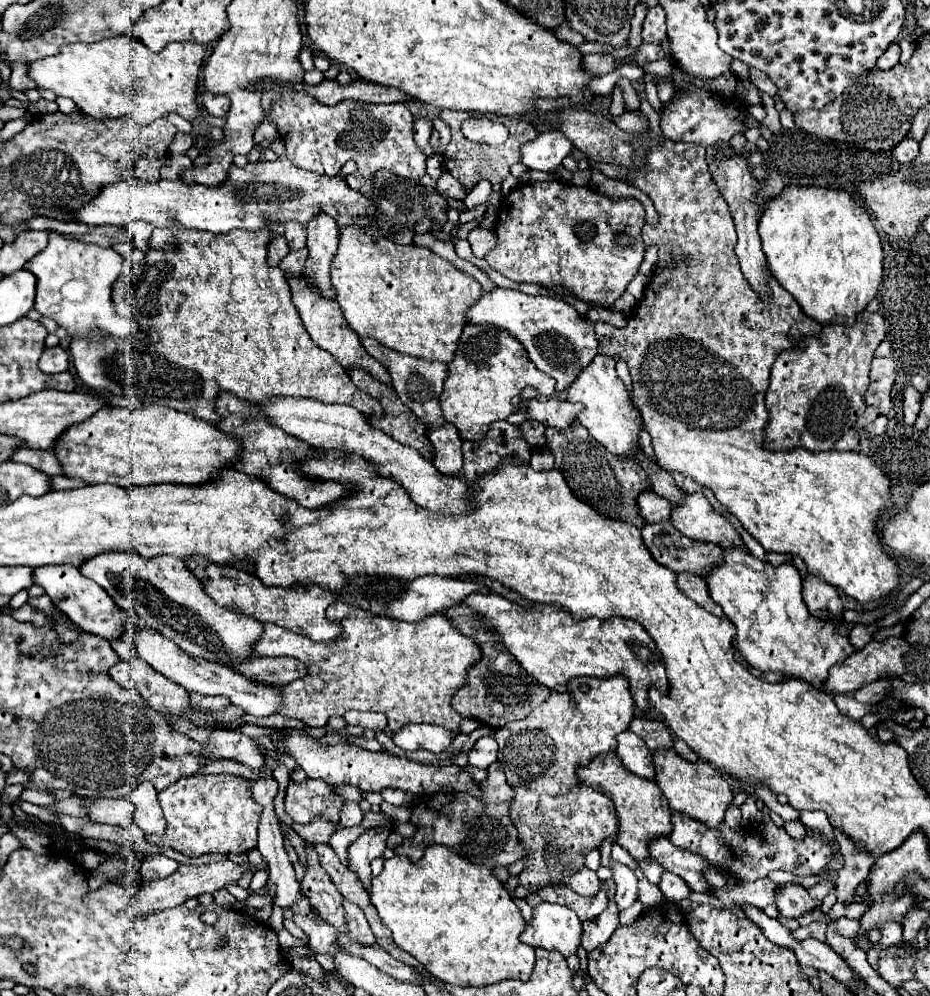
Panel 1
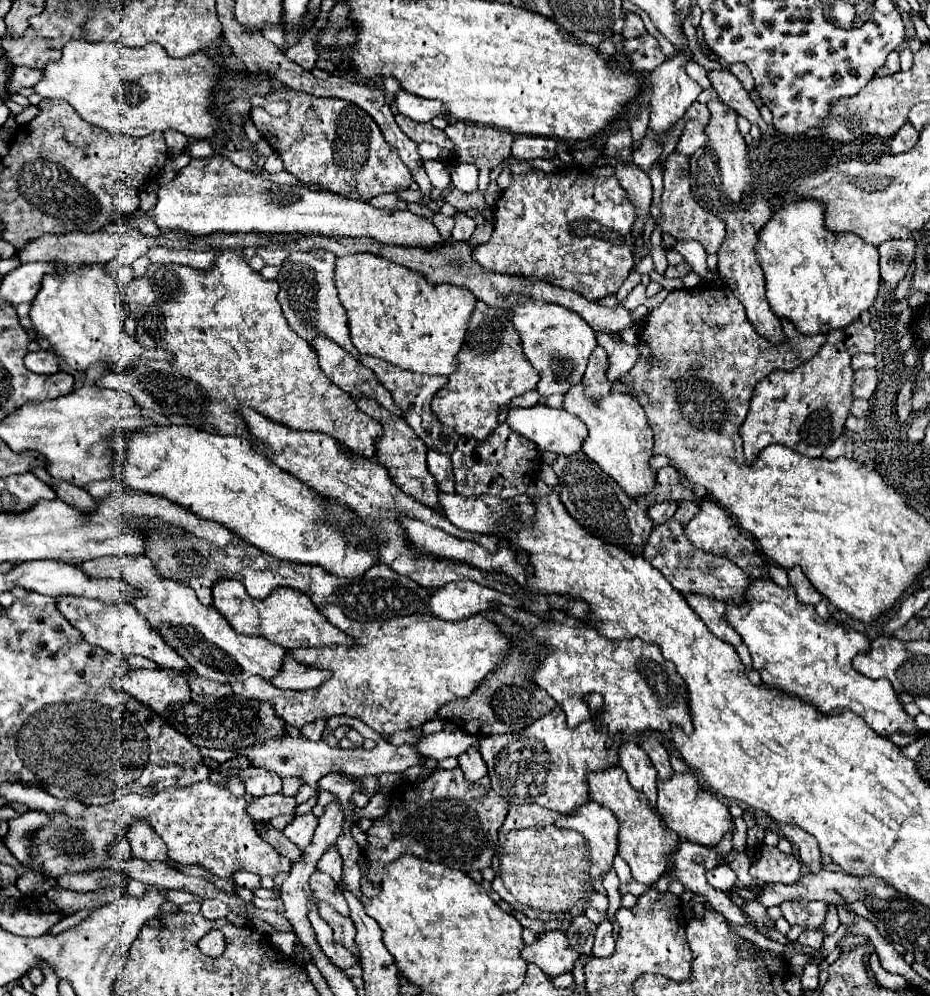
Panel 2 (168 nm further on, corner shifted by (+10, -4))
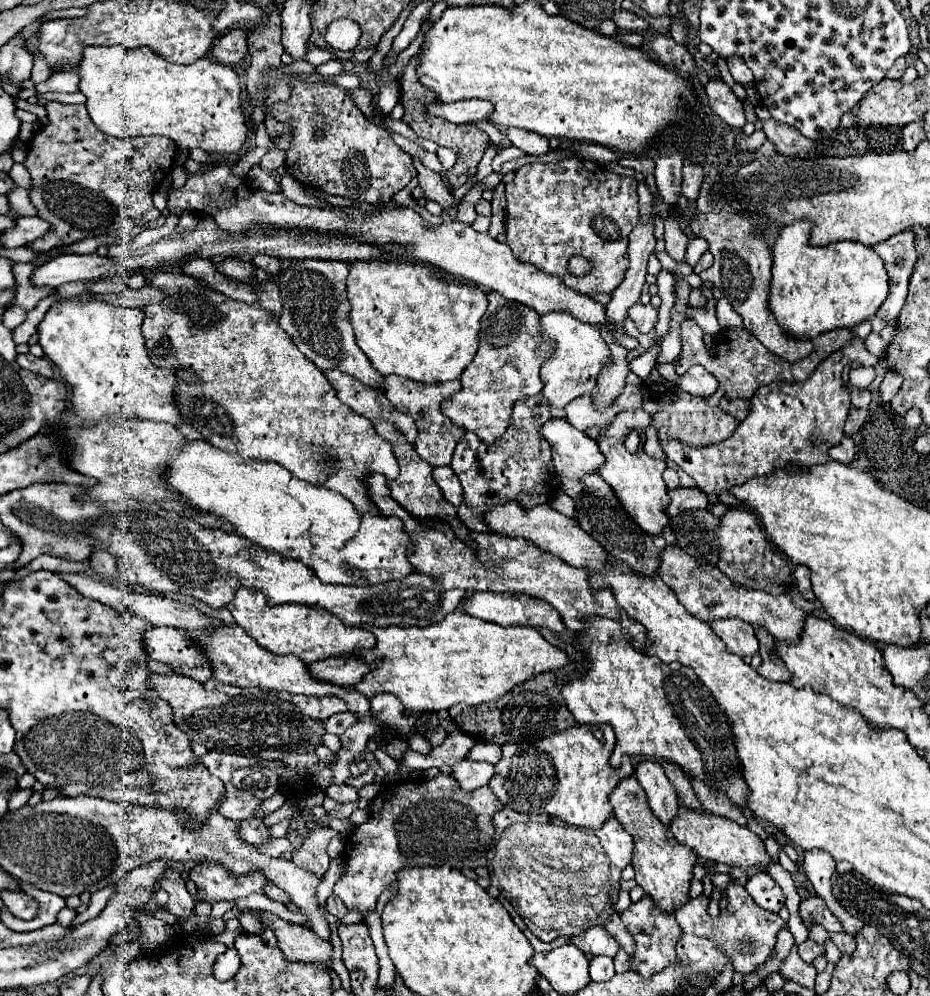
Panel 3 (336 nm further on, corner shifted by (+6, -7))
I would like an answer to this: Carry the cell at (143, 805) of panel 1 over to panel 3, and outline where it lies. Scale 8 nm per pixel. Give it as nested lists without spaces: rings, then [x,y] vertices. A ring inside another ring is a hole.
[[[169,870],[165,874],[165,878],[159,882],[159,886],[163,890],[169,892],[169,902],[167,902],[167,910],[179,918],[179,920],[187,920],[193,916],[193,910],[195,910],[195,898],[187,892],[185,888],[185,882],[181,878],[179,872],[173,872]]]

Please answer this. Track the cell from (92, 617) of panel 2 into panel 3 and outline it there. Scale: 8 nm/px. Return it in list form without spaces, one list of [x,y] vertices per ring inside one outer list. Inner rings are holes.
[[[151,628],[143,642],[149,658],[173,666],[177,674],[189,676],[201,684],[213,676],[209,660],[205,660],[205,656],[197,652],[197,644],[177,628]]]

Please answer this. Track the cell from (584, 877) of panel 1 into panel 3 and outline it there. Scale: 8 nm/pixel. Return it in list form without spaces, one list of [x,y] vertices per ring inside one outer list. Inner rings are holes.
[[[613,914],[613,916],[609,918],[609,922],[605,924],[605,928],[607,928],[607,932],[617,940],[619,948],[625,950],[625,952],[629,954],[629,958],[631,958],[633,952],[635,952],[635,940],[633,940],[631,932],[625,928],[625,924],[621,922],[621,918],[619,918],[617,914]]]

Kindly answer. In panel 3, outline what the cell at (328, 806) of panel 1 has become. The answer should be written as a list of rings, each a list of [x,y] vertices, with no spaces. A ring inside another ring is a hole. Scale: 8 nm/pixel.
[[[229,782],[229,784],[225,784],[225,798],[219,804],[219,812],[221,812],[221,816],[225,816],[229,820],[241,822],[241,820],[253,818],[259,804],[261,804],[261,800],[257,800],[253,794],[239,790],[237,786],[233,786]]]

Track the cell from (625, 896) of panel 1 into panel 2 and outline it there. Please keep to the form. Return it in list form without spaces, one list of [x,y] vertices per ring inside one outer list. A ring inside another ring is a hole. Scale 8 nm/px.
[[[607,917],[603,923],[597,925],[597,933],[595,933],[595,943],[593,943],[593,955],[595,957],[607,957],[611,955],[615,949],[615,939],[613,939],[613,925],[611,919]]]

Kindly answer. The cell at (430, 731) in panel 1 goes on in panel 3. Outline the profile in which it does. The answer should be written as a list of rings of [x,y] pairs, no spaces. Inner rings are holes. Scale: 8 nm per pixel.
[[[477,742],[469,752],[469,760],[485,760],[497,764],[497,760],[501,760],[501,746],[491,742]]]

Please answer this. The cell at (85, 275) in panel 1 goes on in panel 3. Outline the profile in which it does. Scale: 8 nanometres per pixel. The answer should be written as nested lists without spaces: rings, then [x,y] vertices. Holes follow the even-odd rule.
[[[61,300],[55,302],[41,324],[37,326],[39,344],[45,356],[59,368],[61,378],[67,386],[71,386],[71,406],[77,414],[87,422],[111,420],[115,416],[121,418],[143,418],[143,420],[159,420],[169,424],[183,424],[179,408],[175,404],[175,390],[179,384],[197,384],[197,376],[189,370],[161,370],[153,366],[147,356],[145,338],[141,334],[143,310],[141,308],[123,308],[107,302],[87,302],[87,300]]]

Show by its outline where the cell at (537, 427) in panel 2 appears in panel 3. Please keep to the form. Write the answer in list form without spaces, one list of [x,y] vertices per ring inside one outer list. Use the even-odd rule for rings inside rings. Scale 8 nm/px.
[[[551,418],[541,428],[541,434],[551,444],[555,472],[561,478],[581,480],[583,476],[597,472],[605,462],[605,456],[601,454],[597,442],[587,438],[585,432],[573,428],[565,420]]]

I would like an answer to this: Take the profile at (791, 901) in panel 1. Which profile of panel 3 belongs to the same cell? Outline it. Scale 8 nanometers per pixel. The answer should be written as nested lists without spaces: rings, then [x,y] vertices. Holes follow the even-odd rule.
[[[815,896],[815,898],[805,898],[801,902],[801,918],[805,924],[809,924],[811,920],[815,920],[817,924],[821,924],[825,930],[829,932],[845,932],[841,922],[837,920],[837,916],[827,908],[827,904],[823,902],[823,898]]]

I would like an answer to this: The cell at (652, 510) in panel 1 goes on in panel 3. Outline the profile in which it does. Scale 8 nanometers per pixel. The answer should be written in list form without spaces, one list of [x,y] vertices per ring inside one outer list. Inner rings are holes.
[[[683,486],[673,488],[673,490],[669,490],[669,498],[671,498],[671,504],[667,508],[669,516],[677,516],[683,510],[707,508],[707,504],[709,504],[707,494],[701,492],[697,486],[695,488],[683,488]]]

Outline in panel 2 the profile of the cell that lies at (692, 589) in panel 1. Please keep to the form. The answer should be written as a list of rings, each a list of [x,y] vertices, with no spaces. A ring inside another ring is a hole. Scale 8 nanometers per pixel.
[[[693,593],[693,597],[685,597],[685,599],[687,599],[689,607],[703,619],[703,623],[709,627],[709,631],[715,637],[719,637],[735,647],[743,643],[741,635],[733,627],[729,627],[725,621],[725,603],[723,601],[713,601],[711,597],[697,597],[697,593]]]

